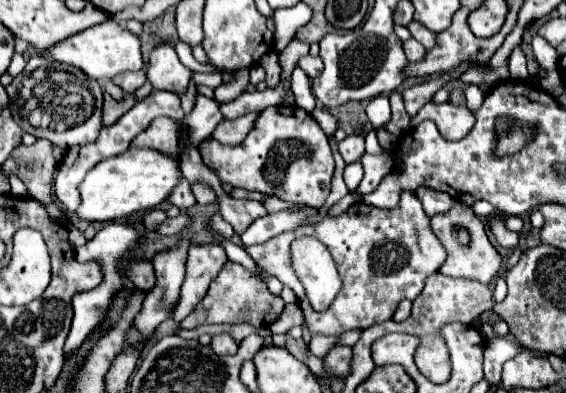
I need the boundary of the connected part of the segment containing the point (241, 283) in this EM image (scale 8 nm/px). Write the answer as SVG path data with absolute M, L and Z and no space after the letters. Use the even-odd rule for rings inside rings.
M228 260L224 268L218 272L218 276L212 280L204 300L196 306L196 310L188 318L180 322L180 326L196 328L202 324L238 324L242 320L254 326L268 326L282 314L282 310L284 310L284 300L280 296L270 294L266 284L256 274Z

